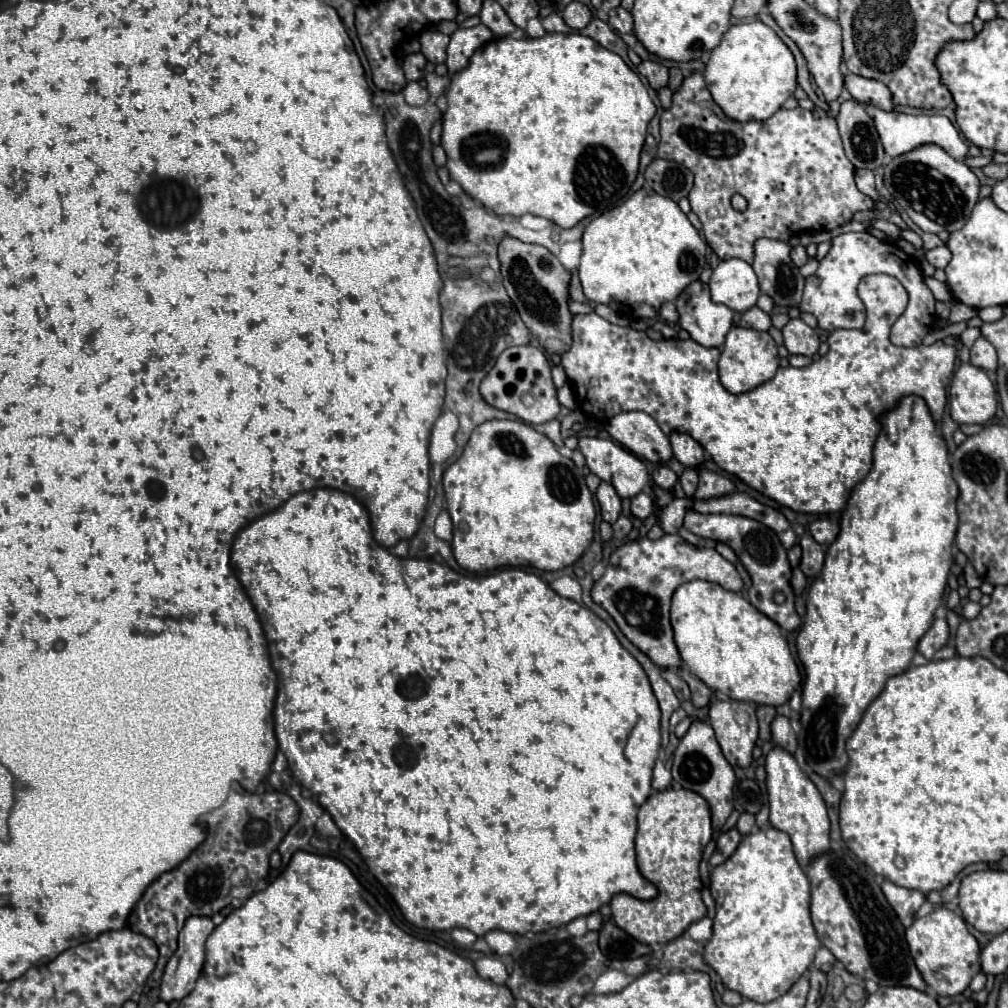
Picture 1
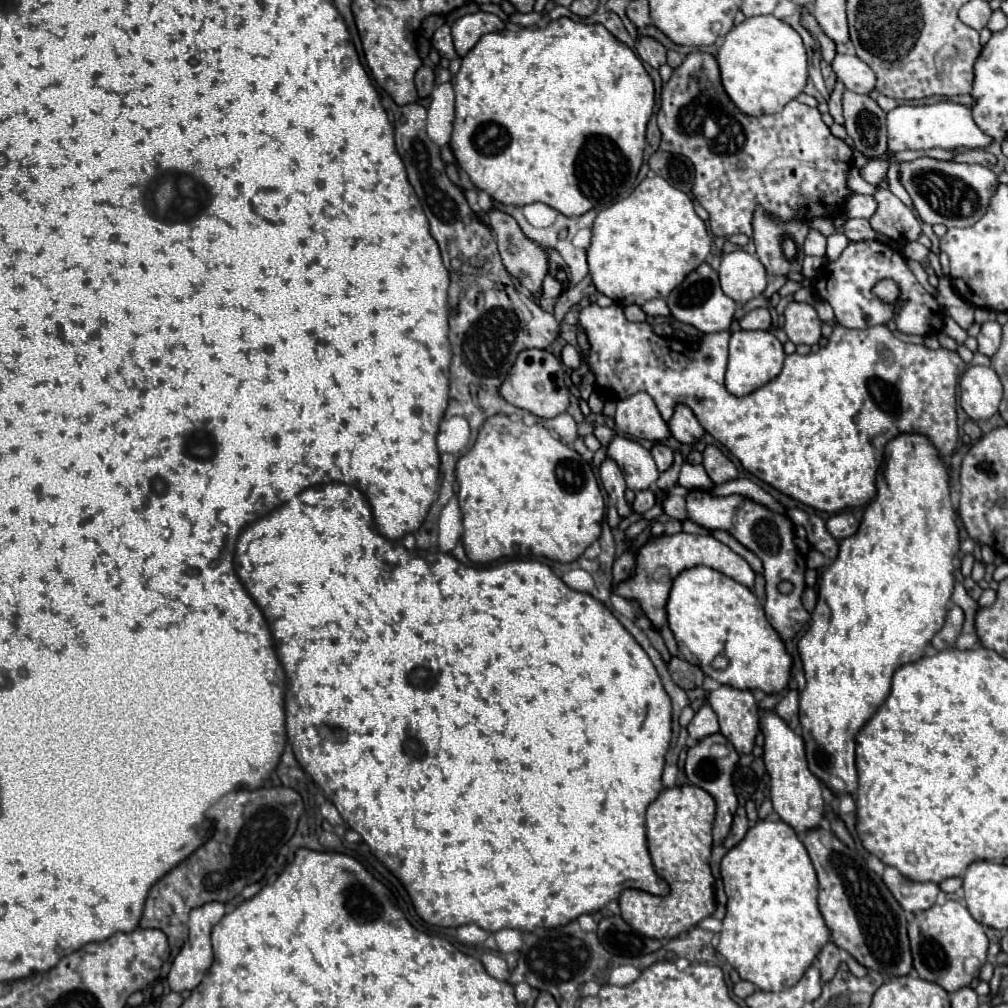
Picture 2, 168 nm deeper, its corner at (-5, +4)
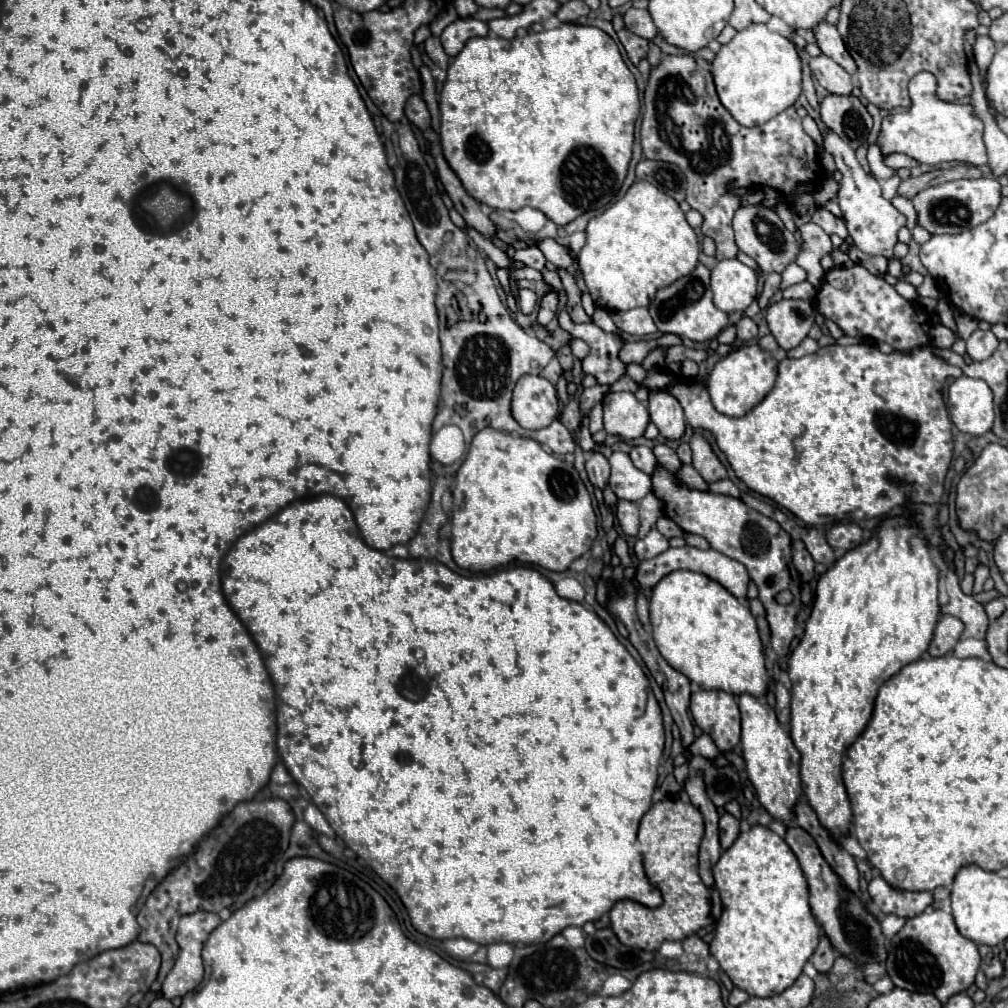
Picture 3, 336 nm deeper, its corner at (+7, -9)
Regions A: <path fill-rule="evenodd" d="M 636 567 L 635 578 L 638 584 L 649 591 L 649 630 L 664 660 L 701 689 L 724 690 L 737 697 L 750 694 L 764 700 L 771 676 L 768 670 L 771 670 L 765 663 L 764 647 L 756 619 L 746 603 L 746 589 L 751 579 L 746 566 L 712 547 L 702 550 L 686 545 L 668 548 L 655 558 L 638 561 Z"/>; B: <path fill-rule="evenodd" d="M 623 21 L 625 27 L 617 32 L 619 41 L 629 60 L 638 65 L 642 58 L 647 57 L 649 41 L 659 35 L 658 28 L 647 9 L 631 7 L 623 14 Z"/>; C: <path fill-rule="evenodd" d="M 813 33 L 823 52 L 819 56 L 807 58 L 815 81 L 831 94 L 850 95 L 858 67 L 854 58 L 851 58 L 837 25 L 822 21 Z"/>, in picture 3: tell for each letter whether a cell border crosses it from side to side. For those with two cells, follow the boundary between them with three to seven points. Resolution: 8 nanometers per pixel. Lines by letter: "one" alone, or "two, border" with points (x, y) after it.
A: two, border (648, 590), (674, 569), (691, 569), (715, 579), (738, 600), (745, 602)
B: two, border (624, 27), (636, 33), (648, 41)
C: two, border (823, 53), (839, 63), (854, 78)

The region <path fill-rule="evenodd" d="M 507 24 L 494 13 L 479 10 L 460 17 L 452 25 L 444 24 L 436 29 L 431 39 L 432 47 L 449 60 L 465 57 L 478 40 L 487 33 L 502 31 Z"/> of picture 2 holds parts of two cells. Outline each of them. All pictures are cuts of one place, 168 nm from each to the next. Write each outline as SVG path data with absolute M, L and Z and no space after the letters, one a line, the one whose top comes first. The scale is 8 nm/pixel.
M479 10L460 17L451 25L454 48L459 57L465 57L478 40L487 33L502 31L507 24L494 13Z
M450 24L442 25L442 27L436 29L436 32L433 35L431 45L442 56L442 58L445 57L446 59L452 60L459 57L454 48Z

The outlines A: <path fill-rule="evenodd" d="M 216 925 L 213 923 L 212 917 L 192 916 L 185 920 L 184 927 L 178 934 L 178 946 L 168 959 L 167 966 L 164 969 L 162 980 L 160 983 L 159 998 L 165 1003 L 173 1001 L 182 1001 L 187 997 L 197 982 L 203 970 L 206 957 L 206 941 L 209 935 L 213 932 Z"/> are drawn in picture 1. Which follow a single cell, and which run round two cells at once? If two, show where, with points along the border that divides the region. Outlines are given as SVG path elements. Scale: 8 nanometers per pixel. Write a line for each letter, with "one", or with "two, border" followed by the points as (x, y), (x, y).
A: one

